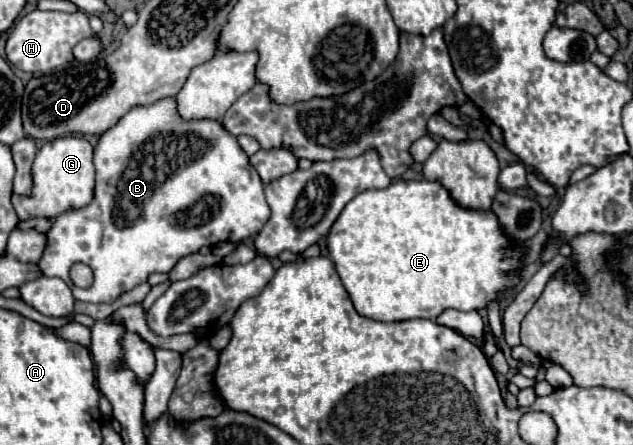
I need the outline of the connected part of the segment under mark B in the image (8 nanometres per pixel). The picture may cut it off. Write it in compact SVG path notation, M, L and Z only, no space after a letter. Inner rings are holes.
M163 97L151 105L137 105L127 111L111 129L107 129L95 147L95 199L89 207L67 211L53 219L47 235L47 245L39 261L47 277L63 279L76 300L91 303L111 303L121 293L145 283L151 273L169 273L175 263L203 245L213 247L221 241L239 243L257 235L269 219L269 205L263 195L259 173L253 177L249 155L237 143L237 137L227 133L215 119L185 121L179 115L177 99ZM73 263L87 263L93 269L95 281L89 289L79 289L69 279Z

